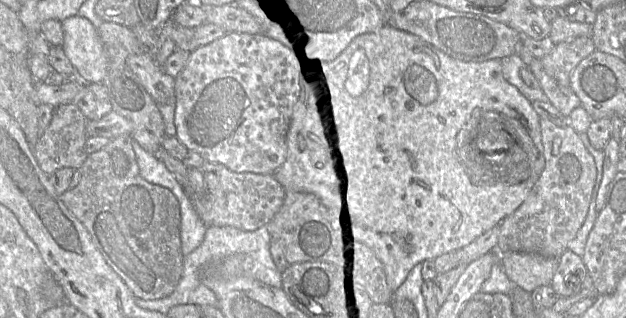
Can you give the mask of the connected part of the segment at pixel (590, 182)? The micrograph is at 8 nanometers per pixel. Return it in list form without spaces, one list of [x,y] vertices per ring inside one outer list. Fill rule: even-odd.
[[[540,118],[545,166],[524,203],[499,224],[498,254],[506,252],[537,253],[559,259],[583,225],[596,183],[593,156],[579,134],[569,125],[556,125]]]

